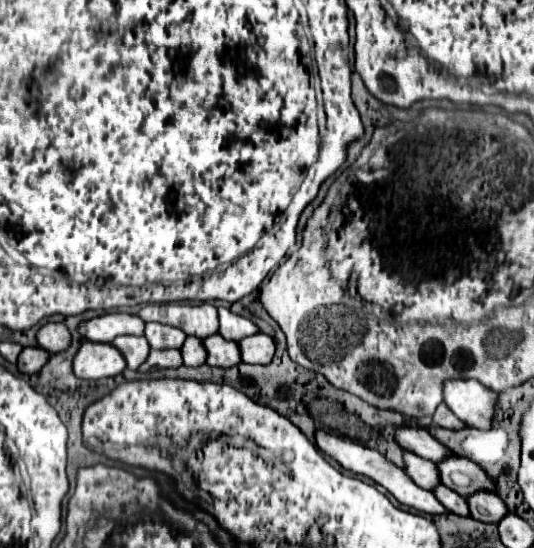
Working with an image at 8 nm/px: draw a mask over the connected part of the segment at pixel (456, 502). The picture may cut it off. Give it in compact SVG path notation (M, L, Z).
M440 484L440 486L434 490L434 496L436 496L450 512L454 512L454 514L458 514L458 516L470 516L470 510L468 510L468 506L466 506L466 498L458 496L458 494L452 492L450 488L446 488L444 484Z

